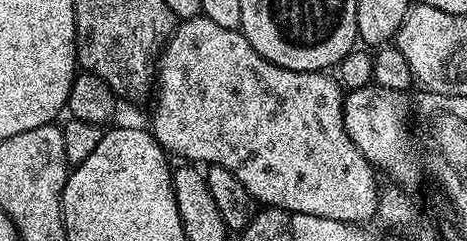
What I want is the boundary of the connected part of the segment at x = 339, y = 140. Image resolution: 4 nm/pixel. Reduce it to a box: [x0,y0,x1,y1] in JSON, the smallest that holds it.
[149,16,381,223]

